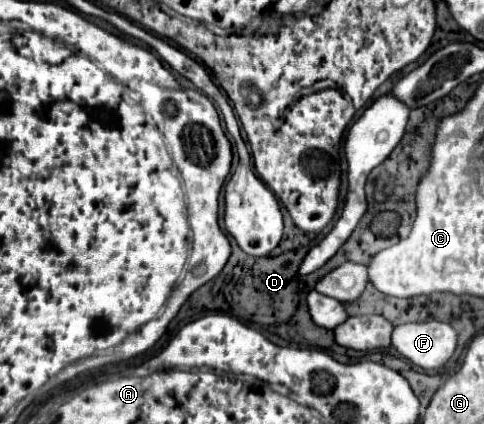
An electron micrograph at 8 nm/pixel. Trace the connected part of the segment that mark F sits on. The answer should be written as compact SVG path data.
M443 321L403 323L391 331L391 347L395 347L413 365L435 371L441 369L457 347L457 333Z

